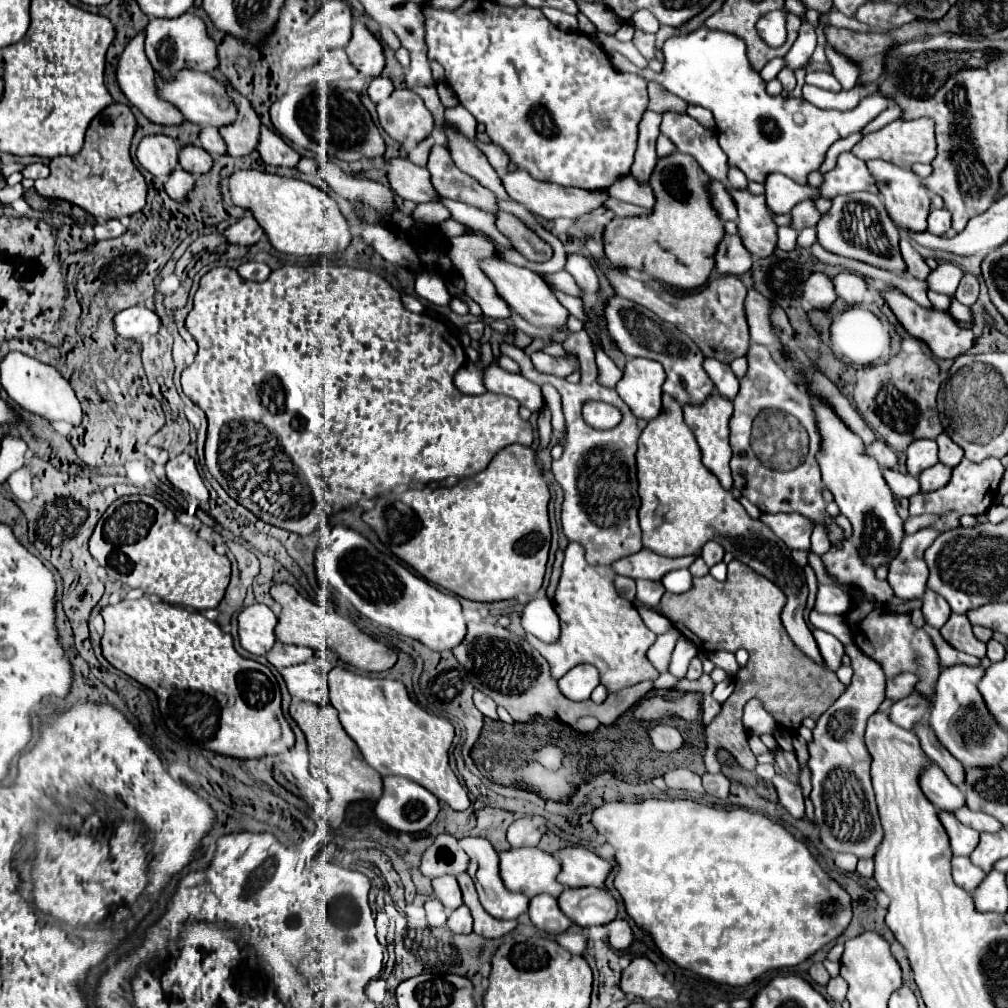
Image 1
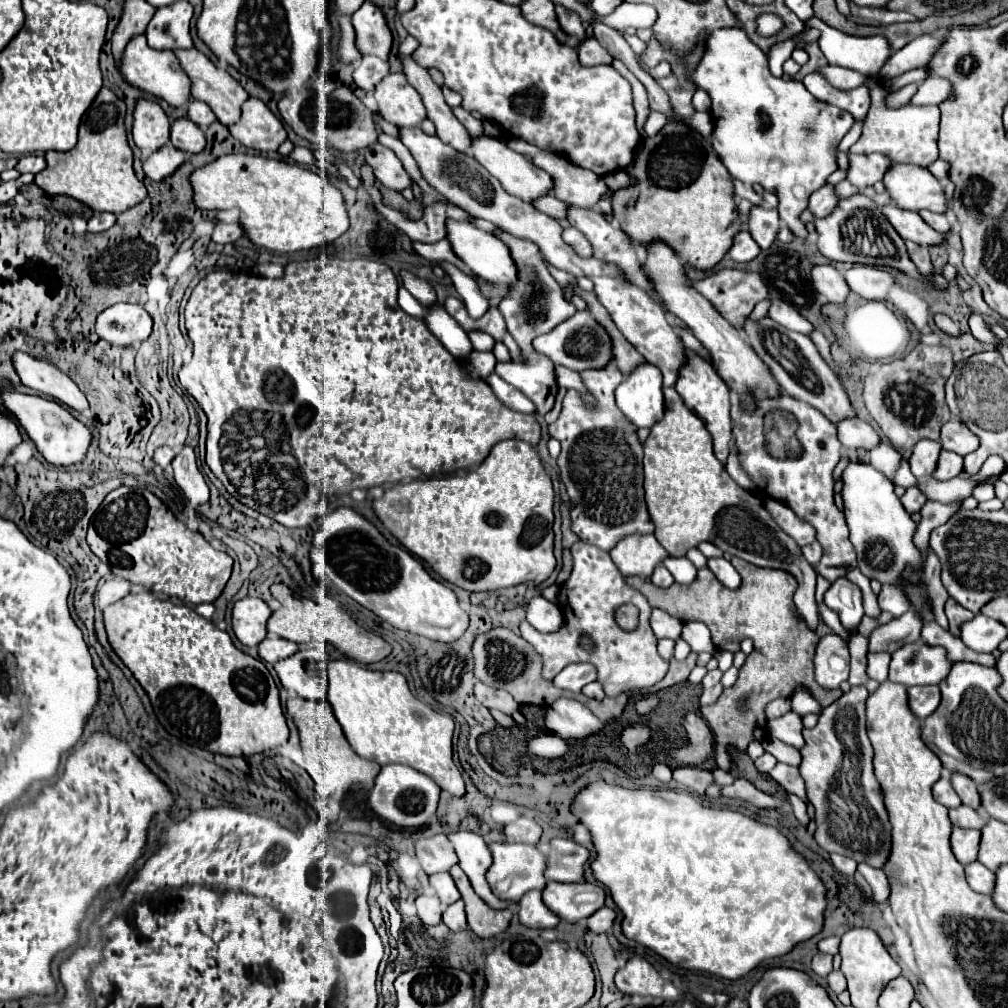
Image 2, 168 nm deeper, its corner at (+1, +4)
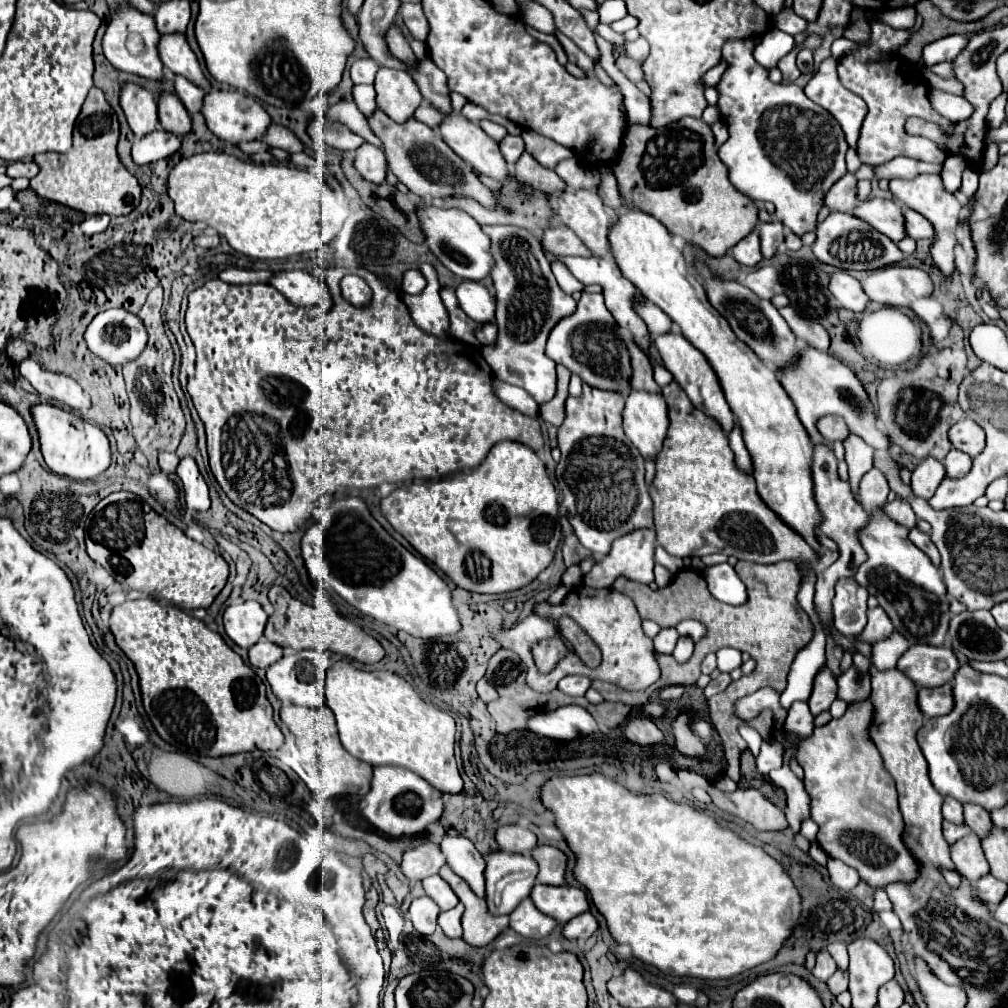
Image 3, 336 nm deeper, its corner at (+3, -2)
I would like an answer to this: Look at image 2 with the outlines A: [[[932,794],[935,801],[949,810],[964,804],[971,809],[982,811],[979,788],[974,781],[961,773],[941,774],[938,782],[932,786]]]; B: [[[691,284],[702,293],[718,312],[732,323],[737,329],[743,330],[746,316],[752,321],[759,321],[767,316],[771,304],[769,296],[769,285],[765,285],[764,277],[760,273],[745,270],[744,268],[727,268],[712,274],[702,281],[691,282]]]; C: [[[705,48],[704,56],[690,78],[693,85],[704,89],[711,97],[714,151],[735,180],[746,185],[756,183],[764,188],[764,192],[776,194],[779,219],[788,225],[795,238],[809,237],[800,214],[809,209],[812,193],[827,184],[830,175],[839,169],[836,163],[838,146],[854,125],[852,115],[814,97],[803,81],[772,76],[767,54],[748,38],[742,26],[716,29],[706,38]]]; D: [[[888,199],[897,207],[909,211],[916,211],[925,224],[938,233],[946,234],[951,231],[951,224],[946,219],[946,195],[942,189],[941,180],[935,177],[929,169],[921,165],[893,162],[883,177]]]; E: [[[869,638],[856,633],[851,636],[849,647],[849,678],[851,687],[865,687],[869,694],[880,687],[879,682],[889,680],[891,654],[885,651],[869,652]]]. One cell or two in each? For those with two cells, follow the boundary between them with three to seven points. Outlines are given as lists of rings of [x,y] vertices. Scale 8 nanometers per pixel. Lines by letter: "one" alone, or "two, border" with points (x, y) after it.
A: two, border (950, 775), (952, 788), (962, 803)
B: two, border (769, 297), (762, 299), (747, 315)
C: one
D: two, border (916, 211), (925, 208), (934, 212), (944, 213)
E: two, border (869, 652), (866, 655), (866, 672), (878, 682)

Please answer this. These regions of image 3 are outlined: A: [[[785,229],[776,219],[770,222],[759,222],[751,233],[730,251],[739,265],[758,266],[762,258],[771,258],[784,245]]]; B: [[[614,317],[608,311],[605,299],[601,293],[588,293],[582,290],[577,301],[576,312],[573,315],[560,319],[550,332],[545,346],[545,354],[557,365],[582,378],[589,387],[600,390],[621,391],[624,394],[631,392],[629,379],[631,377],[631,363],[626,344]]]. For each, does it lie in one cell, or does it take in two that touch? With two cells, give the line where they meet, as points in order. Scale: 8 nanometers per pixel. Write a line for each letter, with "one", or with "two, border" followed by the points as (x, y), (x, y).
A: two, border (758, 227), (759, 249), (763, 257)
B: one

